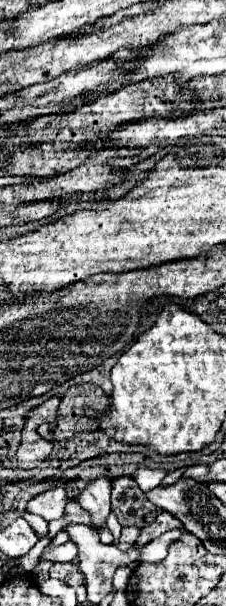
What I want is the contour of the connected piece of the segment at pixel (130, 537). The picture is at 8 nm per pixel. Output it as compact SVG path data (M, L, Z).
M134 526L122 528L122 536L120 536L120 540L116 542L116 546L118 546L118 548L130 548L130 546L136 542L136 538L138 538L139 534L140 529L134 528Z

